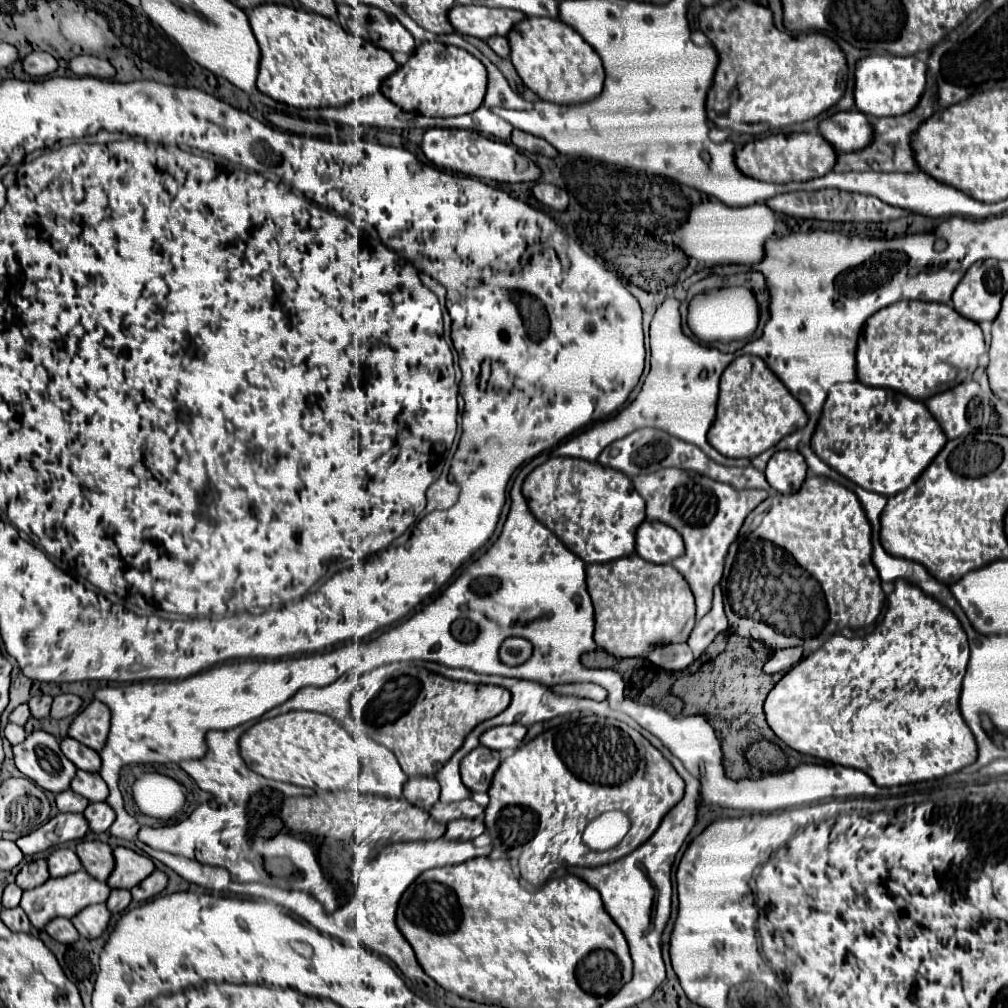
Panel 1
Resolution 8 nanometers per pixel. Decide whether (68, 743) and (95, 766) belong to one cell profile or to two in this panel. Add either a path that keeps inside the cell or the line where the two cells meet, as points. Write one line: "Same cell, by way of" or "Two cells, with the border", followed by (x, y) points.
Same cell, by way of (81, 762)

